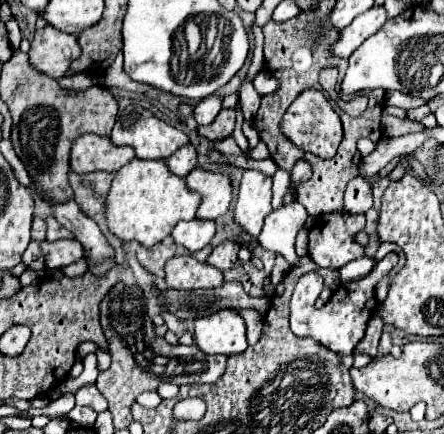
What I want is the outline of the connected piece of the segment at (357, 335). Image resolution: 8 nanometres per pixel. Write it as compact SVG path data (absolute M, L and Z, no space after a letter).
M387 254L379 264L375 264L375 268L361 280L357 282L347 282L341 284L339 290L331 296L331 300L323 306L323 308L315 308L315 300L321 294L321 286L323 286L323 278L317 272L307 272L299 278L297 286L295 286L290 299L290 328L295 336L301 338L313 338L319 344L323 344L325 348L337 352L337 354L351 354L353 348L357 346L357 342L363 338L365 334L365 326L377 306L375 300L375 282L379 278L383 278L385 274L389 274L389 270L397 264L397 254Z

